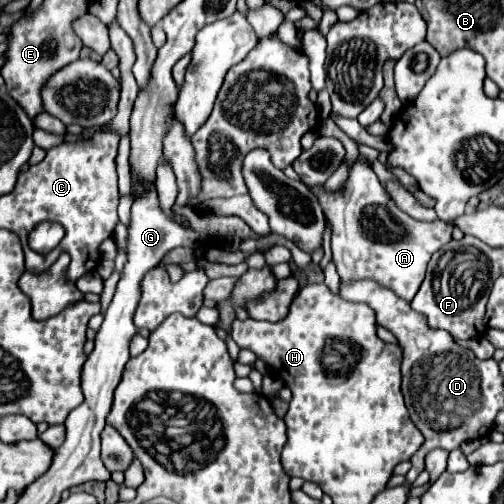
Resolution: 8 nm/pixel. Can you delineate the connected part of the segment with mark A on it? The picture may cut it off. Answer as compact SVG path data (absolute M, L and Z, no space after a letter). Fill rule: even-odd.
M365 156L357 158L349 170L349 178L337 192L329 192L323 186L315 186L311 192L317 196L333 226L331 250L335 254L335 266L341 280L375 280L411 302L423 282L431 254L451 240L453 228L441 220L419 222L401 212L379 184L379 178Z

